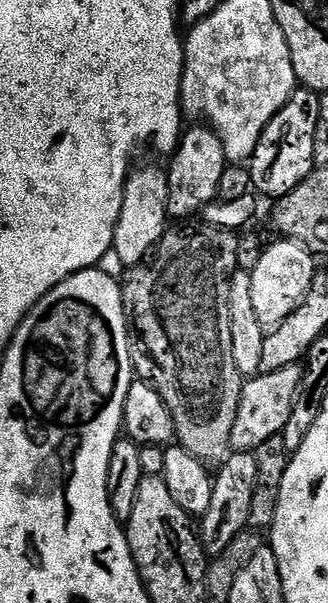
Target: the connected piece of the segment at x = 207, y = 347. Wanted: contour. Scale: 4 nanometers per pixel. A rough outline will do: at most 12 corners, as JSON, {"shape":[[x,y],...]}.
{"shape":[[170,227],[123,280],[133,366],[186,448],[231,454],[236,231]]}

